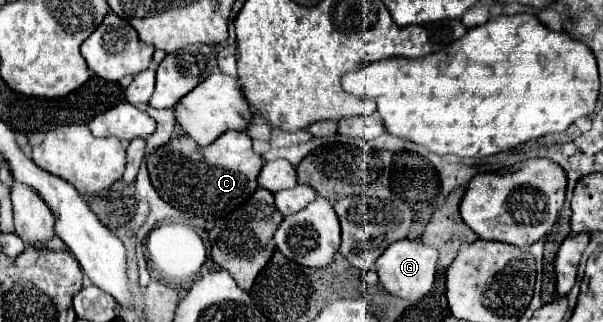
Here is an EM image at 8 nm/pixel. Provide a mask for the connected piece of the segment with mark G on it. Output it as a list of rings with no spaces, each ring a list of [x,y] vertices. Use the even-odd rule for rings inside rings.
[[[402,239],[398,243],[392,243],[378,259],[376,259],[376,273],[380,279],[380,285],[396,295],[402,297],[406,301],[420,301],[432,287],[434,287],[434,279],[436,279],[436,261],[438,261],[438,251],[434,251],[434,247],[416,243],[416,241],[408,241]]]

